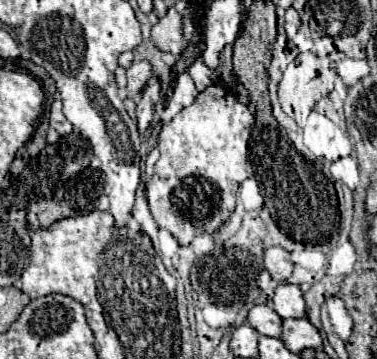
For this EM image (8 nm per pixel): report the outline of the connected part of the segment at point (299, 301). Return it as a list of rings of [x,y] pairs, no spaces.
[[[280,283],[274,291],[274,299],[272,299],[272,307],[274,311],[282,317],[294,317],[294,319],[302,319],[306,317],[306,305],[304,305],[304,297],[298,285],[290,285],[290,283]]]

